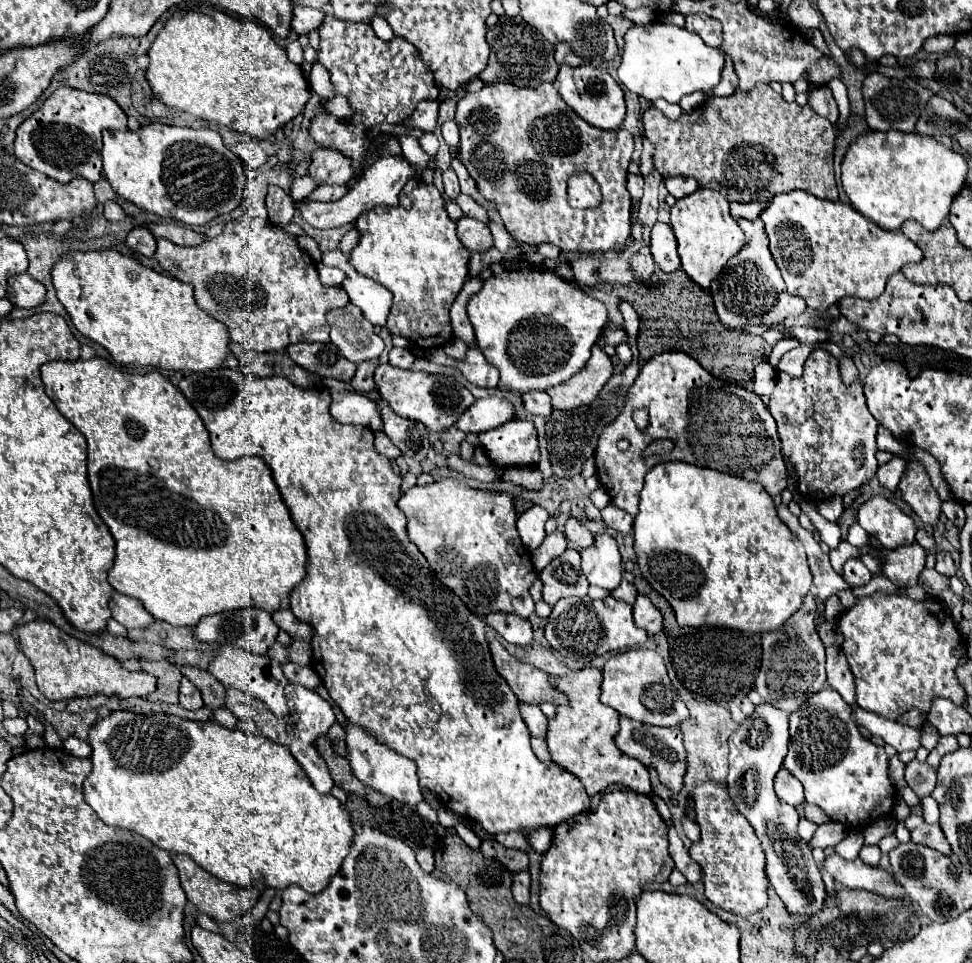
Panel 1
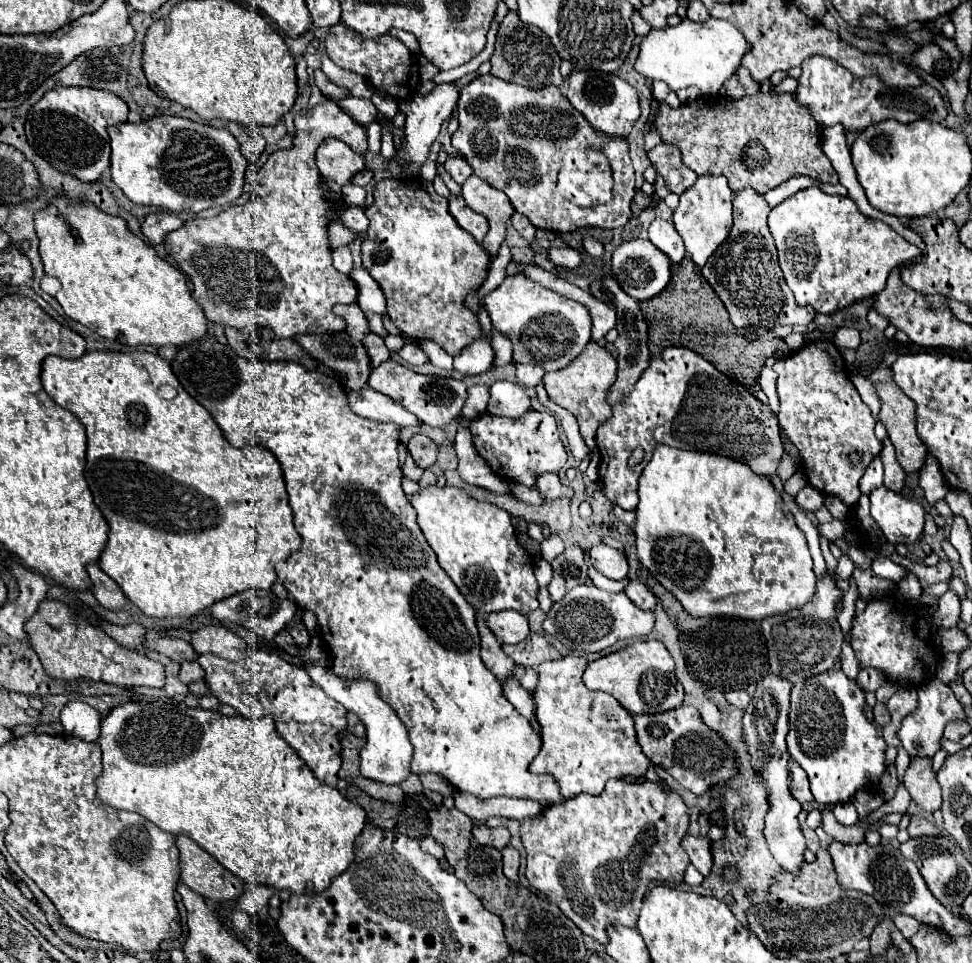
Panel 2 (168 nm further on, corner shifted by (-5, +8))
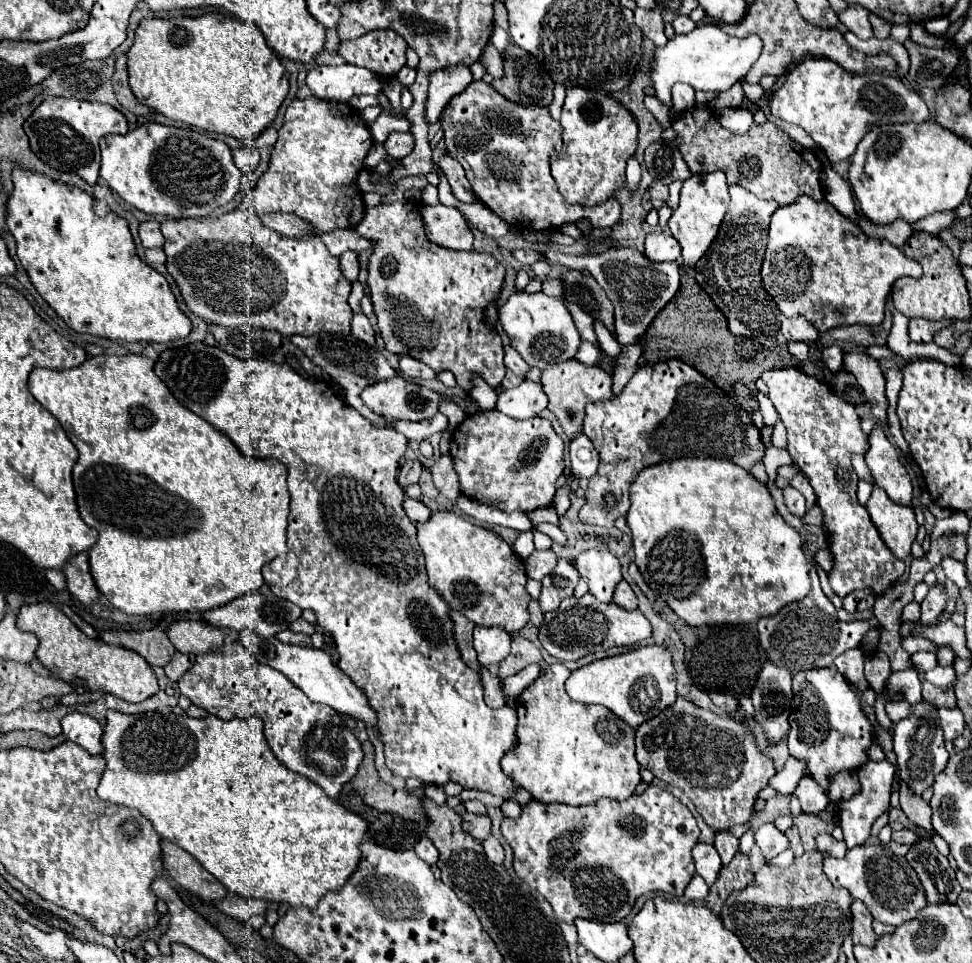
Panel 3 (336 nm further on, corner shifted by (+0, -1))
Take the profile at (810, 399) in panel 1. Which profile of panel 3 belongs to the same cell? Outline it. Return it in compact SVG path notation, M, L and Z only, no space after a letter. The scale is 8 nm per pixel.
M797 366L767 370L761 378L765 380L769 398L787 428L787 450L795 466L813 486L817 506L825 514L825 528L831 532L833 570L829 572L829 582L833 590L841 598L863 588L871 588L881 596L891 582L905 572L905 564L883 546L867 510L857 502L859 478L851 466L851 456L867 454L867 436L861 430L861 420L855 408L839 398L825 382L805 374Z

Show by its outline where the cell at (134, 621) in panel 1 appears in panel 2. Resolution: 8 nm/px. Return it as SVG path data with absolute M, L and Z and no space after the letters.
M88 563L86 565L86 573L92 581L92 595L96 597L96 601L104 607L104 609L120 609L126 603L126 597L120 593L120 587L116 585L116 581L112 581L100 567L98 563Z

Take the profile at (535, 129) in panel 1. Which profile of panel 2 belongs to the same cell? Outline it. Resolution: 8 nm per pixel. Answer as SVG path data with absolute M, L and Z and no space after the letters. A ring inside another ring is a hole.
M480 75L462 87L456 113L460 127L452 135L454 149L472 165L480 179L504 191L514 209L526 215L534 227L548 231L576 231L586 225L614 229L628 223L632 215L630 201L636 189L626 139L620 141L596 135L592 125L572 109L558 87L528 89L500 81L494 75ZM588 145L600 145L600 149L608 153L614 173L614 199L596 207L578 207L558 195L556 175L566 151Z

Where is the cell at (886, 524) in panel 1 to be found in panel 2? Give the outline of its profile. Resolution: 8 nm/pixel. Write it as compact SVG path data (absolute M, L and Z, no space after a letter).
M876 487L870 493L870 507L888 543L914 545L918 541L924 527L924 509L918 501L886 487Z

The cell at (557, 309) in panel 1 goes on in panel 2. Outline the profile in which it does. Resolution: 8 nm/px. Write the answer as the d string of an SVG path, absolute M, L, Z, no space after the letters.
M524 275L506 277L504 283L484 299L484 303L492 325L512 341L514 363L542 365L544 371L564 369L590 341L592 321L588 309Z

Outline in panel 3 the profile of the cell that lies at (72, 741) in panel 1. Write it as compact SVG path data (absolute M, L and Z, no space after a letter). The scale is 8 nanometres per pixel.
M71 712L61 720L63 736L79 746L83 746L89 754L101 754L101 726L95 718L79 712Z

